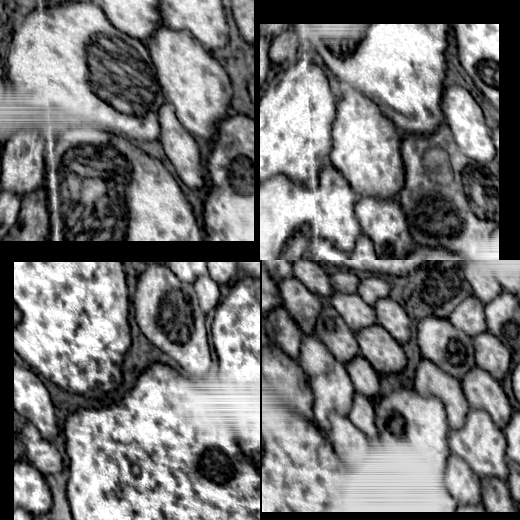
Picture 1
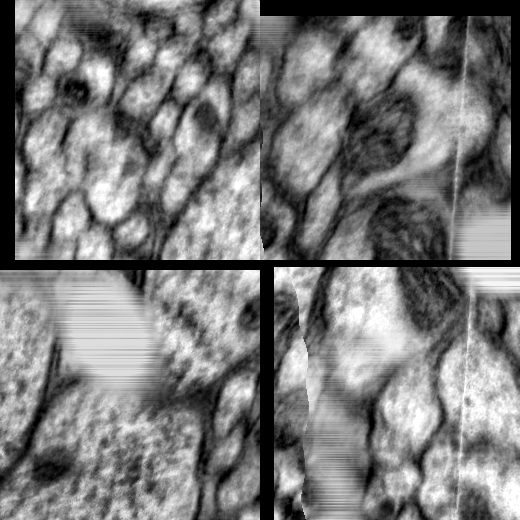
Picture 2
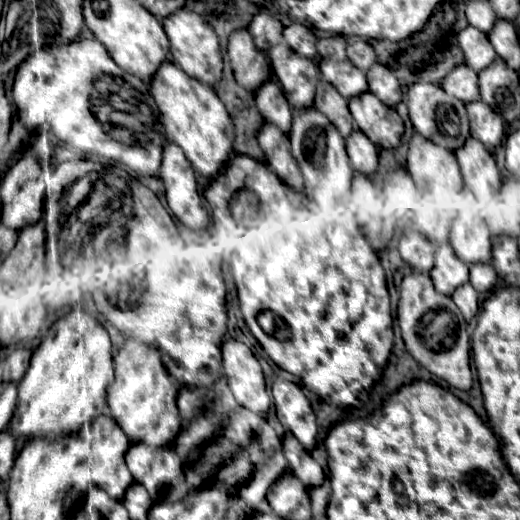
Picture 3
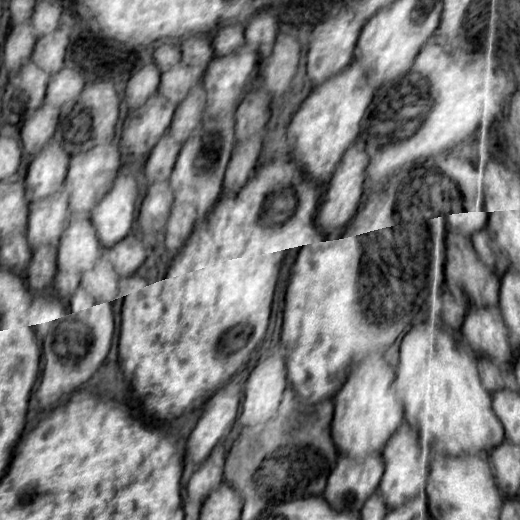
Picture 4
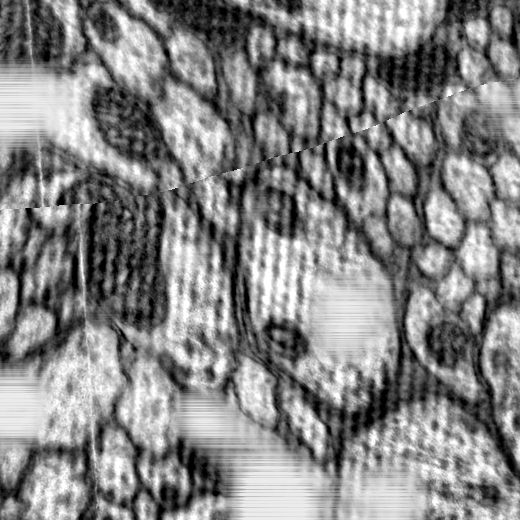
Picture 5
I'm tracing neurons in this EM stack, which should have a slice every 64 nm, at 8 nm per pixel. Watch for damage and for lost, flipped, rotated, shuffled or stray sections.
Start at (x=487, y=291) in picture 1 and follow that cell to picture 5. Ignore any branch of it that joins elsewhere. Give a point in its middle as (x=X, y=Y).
(x=476, y=69)

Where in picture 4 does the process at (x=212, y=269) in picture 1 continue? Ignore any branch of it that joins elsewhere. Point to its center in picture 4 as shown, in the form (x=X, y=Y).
(x=66, y=283)

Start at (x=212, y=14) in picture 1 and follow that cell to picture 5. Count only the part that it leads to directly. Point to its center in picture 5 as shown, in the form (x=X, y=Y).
(x=193, y=64)

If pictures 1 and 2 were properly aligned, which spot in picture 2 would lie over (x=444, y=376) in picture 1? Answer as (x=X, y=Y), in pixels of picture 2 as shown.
(x=89, y=108)

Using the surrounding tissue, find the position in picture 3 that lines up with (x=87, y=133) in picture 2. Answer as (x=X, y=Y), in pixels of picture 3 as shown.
(x=433, y=152)

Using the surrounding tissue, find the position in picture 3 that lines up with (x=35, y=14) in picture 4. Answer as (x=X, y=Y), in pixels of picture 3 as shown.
(x=492, y=19)

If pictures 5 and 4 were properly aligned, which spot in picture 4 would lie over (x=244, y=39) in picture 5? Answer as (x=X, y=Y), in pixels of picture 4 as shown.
(x=277, y=32)

